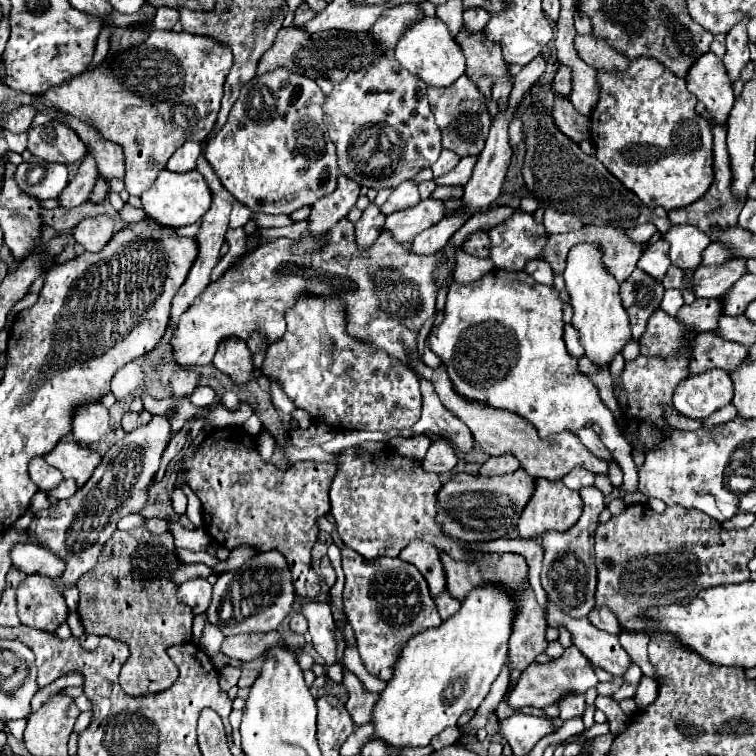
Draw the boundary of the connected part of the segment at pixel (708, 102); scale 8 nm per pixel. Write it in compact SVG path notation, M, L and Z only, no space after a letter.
M713 51L703 53L689 67L685 81L687 81L687 89L701 103L705 103L707 121L725 125L729 109L733 107L735 95L721 59Z

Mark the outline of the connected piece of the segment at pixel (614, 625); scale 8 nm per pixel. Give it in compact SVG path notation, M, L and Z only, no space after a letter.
M605 607L601 609L593 609L589 615L589 621L599 627L601 631L607 631L607 633L621 633L621 627L619 627L619 621L613 617L613 613Z

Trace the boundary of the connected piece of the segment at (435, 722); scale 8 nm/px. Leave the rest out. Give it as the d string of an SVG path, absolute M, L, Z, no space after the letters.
M485 583L467 593L461 601L461 607L455 615L445 619L439 627L425 629L417 633L403 649L401 657L395 665L395 675L387 683L387 689L381 693L373 709L375 735L395 749L401 747L425 747L431 737L441 733L447 727L455 727L461 713L469 709L477 709L485 695L491 689L491 683L497 679L501 667L507 661L509 653L509 637L513 633L513 621L519 611L519 599L513 591L497 583Z

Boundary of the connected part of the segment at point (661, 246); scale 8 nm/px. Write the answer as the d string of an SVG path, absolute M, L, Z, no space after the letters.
M657 241L653 243L639 259L637 263L645 273L649 273L653 279L661 281L671 265L669 261L669 245L665 245L665 241Z

